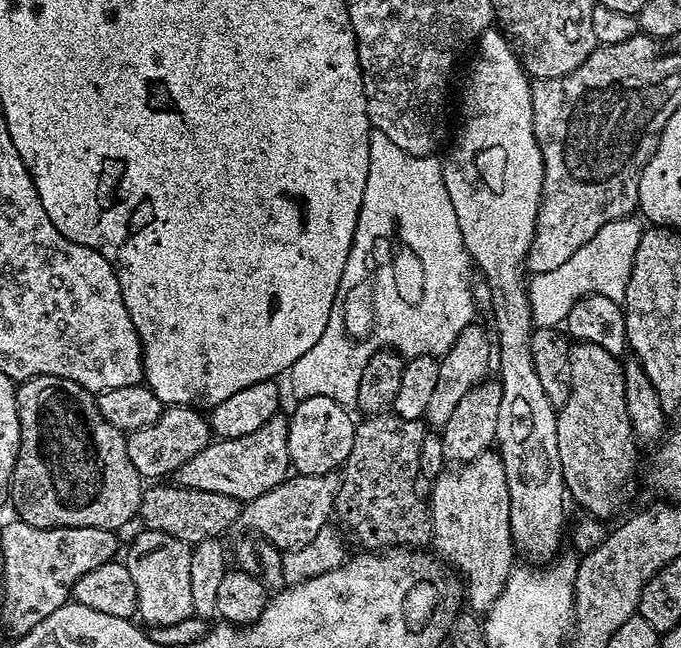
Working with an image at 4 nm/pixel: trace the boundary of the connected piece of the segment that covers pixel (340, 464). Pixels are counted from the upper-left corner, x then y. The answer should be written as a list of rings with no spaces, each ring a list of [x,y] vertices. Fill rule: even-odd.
[[[315,396],[299,401],[297,408],[288,416],[288,463],[301,476],[321,476],[343,469],[346,458],[350,454],[350,446],[354,446],[354,434],[357,421],[345,405],[340,404],[334,398]]]

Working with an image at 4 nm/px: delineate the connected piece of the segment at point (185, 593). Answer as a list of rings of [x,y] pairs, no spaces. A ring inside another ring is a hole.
[[[140,530],[128,548],[126,563],[130,570],[130,578],[136,587],[136,610],[139,619],[144,619],[148,626],[161,628],[174,626],[174,622],[182,622],[187,616],[193,615],[193,595],[190,590],[190,562],[192,548],[170,534],[162,534],[151,530]]]

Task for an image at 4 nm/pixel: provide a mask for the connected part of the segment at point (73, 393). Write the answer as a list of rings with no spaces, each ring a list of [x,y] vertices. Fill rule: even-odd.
[[[35,376],[29,380],[21,380],[16,384],[16,409],[20,423],[20,449],[16,455],[16,465],[12,471],[10,485],[10,504],[16,507],[15,515],[22,522],[39,528],[110,528],[121,530],[133,519],[137,519],[142,495],[142,478],[138,470],[134,470],[134,462],[130,462],[130,454],[126,454],[128,441],[125,433],[119,432],[102,414],[96,405],[96,396],[88,389],[78,386],[78,382],[63,380],[57,376]]]

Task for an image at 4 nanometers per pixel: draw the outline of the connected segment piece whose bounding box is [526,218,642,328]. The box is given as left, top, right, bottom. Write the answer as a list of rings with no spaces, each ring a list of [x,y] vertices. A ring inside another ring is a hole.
[[[636,218],[611,220],[570,262],[562,262],[558,270],[537,272],[527,281],[528,301],[532,311],[532,323],[536,328],[555,328],[565,323],[568,311],[583,296],[595,294],[620,302],[632,273],[632,267],[638,254],[642,225]]]

